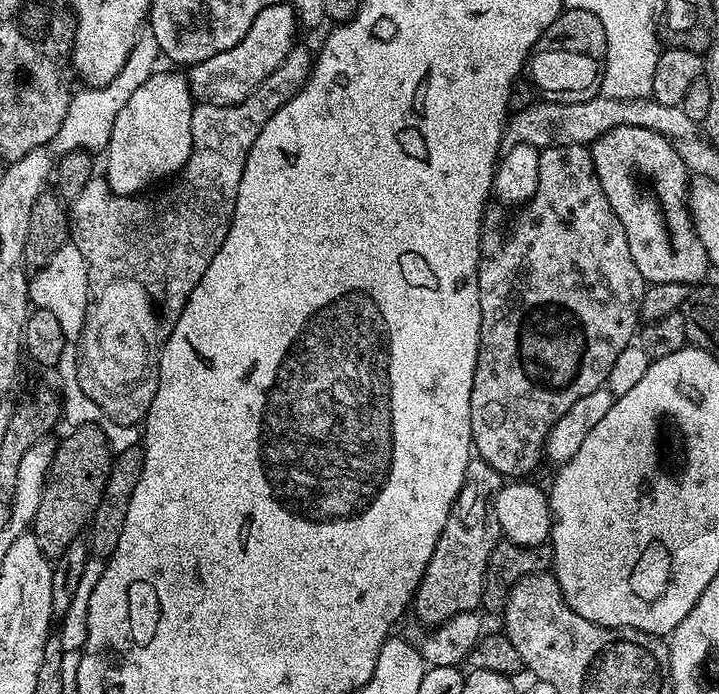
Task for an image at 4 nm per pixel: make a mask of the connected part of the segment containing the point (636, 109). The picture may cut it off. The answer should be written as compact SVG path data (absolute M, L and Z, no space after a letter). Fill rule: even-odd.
M597 95L589 100L581 98L578 102L558 102L544 100L533 102L521 112L512 112L508 123L504 125L504 137L500 142L501 149L529 144L541 150L554 146L574 146L583 144L591 146L606 130L618 126L642 126L646 130L654 130L658 134L673 138L686 139L693 135L694 121L686 118L686 114L678 106L662 106L662 102L651 98L630 98L615 100Z

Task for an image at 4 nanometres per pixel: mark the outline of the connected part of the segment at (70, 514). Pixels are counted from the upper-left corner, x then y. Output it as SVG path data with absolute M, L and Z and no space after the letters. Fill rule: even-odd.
M86 424L73 427L68 433L69 436L56 445L52 471L48 474L48 484L34 521L35 538L49 558L59 558L74 541L81 539L94 510L98 510L98 502L102 502L114 459L103 427Z

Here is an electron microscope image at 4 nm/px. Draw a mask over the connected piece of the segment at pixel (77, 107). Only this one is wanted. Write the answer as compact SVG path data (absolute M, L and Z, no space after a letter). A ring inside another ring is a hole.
M151 34L141 35L130 50L128 61L124 63L122 70L118 70L118 74L109 84L81 87L81 92L77 91L71 97L66 118L63 119L61 128L50 143L51 151L63 154L83 150L89 154L96 154L99 148L100 151L107 149L110 134L114 130L114 118L118 118L122 106L126 106L126 102L130 99L130 94L134 94L134 90L138 90L138 86L142 86L142 82L146 82L146 78L150 78L152 73L157 71L156 60L160 59L160 47L156 39Z

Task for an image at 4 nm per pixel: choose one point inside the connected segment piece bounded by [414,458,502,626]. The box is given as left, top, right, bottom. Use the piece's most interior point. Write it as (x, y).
(452, 583)

